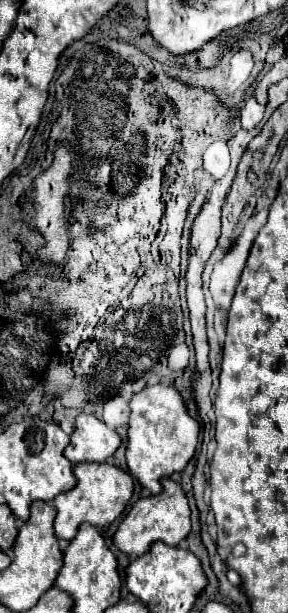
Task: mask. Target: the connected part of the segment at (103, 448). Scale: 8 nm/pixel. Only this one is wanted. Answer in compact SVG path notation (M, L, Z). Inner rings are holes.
M79 414L75 432L65 448L65 456L73 462L105 462L119 448L121 438L103 420L93 414Z

